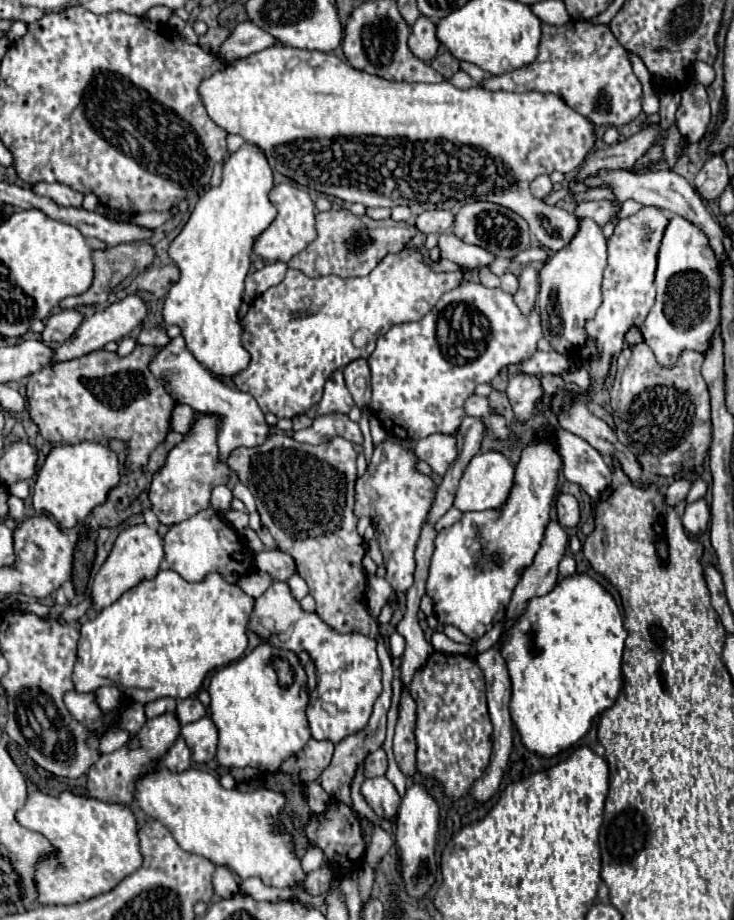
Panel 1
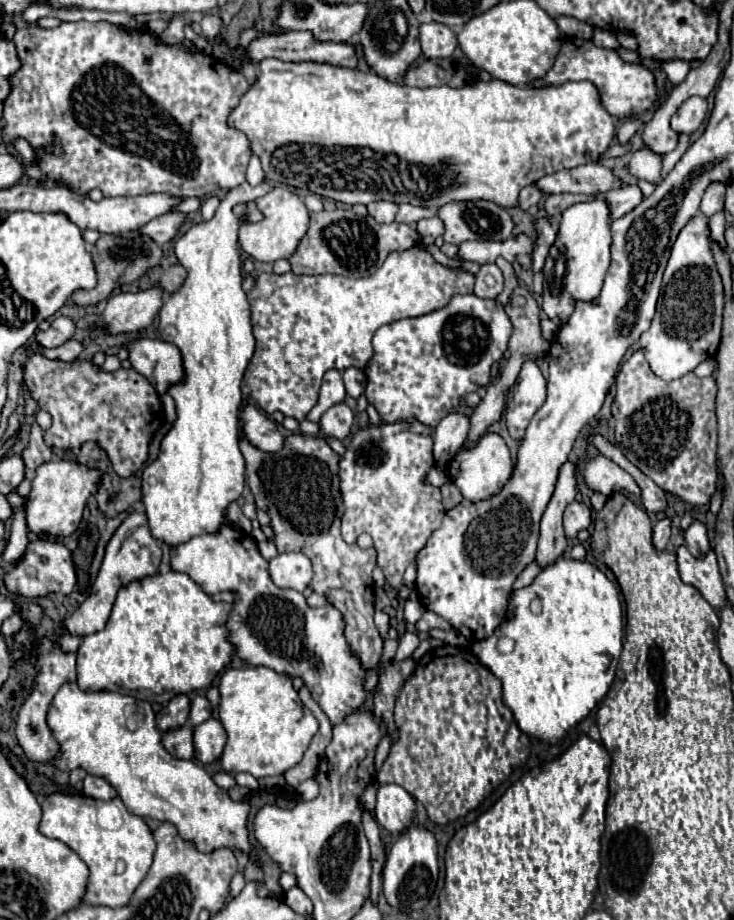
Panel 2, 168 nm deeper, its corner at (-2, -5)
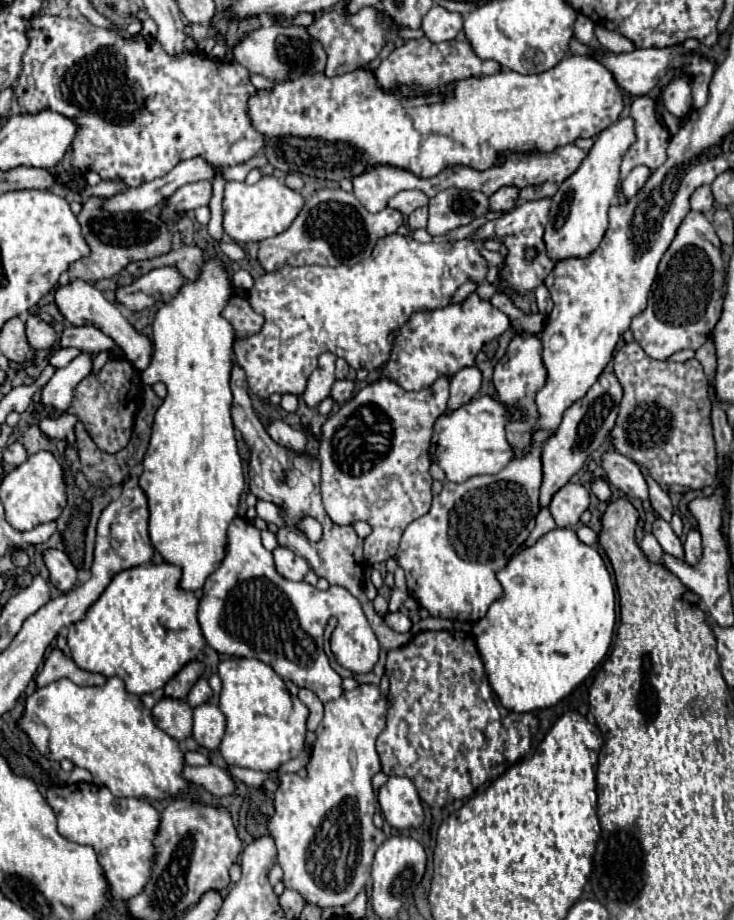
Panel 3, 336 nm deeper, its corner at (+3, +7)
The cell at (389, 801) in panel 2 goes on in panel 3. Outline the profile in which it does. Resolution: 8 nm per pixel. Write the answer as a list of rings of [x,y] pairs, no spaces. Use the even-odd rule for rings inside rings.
[[[390,776],[388,782],[378,790],[378,802],[386,822],[396,830],[420,828],[424,822],[422,802],[410,778]]]

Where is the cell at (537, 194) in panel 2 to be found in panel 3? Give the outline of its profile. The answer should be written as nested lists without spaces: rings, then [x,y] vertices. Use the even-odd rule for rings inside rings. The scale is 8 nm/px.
[[[504,186],[488,196],[488,212],[508,212],[516,206],[518,188]]]

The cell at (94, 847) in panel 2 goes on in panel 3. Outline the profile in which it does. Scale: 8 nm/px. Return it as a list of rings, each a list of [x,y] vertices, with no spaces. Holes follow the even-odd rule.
[[[86,782],[50,788],[46,800],[58,818],[58,832],[72,842],[90,844],[96,850],[114,900],[128,900],[144,890],[152,874],[156,858],[154,838],[160,828],[160,814],[148,800],[116,798],[106,786]]]

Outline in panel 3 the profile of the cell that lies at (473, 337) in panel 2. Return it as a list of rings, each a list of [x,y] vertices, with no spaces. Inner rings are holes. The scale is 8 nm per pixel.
[[[470,294],[462,304],[450,304],[442,310],[414,314],[400,330],[398,342],[394,344],[382,378],[392,378],[404,390],[420,390],[422,386],[432,386],[438,376],[454,376],[462,366],[472,366],[480,348],[488,340],[504,334],[508,326],[508,316],[490,306],[490,302],[480,300],[476,294]]]

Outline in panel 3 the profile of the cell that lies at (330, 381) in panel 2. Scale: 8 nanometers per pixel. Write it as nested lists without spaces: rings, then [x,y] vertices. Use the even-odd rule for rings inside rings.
[[[324,352],[318,360],[318,368],[310,374],[308,378],[308,386],[304,390],[304,402],[308,406],[318,406],[332,390],[332,384],[336,382],[334,378],[334,362],[336,356],[330,352]]]

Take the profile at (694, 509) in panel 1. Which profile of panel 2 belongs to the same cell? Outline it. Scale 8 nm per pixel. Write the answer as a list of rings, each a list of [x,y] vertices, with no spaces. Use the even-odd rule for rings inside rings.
[[[693,520],[693,524],[685,530],[685,542],[693,556],[705,556],[709,552],[709,536],[703,522]]]

